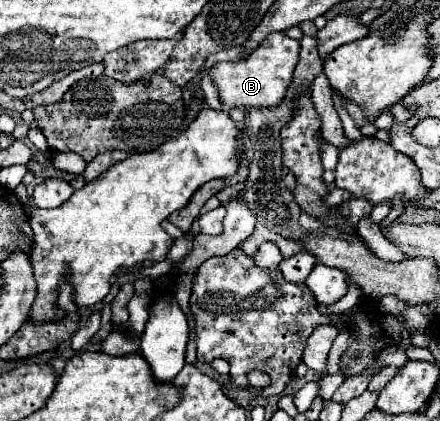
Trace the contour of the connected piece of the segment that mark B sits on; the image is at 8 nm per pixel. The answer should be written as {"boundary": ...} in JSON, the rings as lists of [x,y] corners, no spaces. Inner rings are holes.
{"boundary":[[[270,33],[248,57],[236,63],[228,63],[228,61],[214,63],[210,67],[210,77],[218,89],[222,105],[226,109],[278,105],[284,99],[288,85],[292,83],[292,75],[298,63],[298,53],[300,53],[300,41],[290,39],[284,33]]]}

